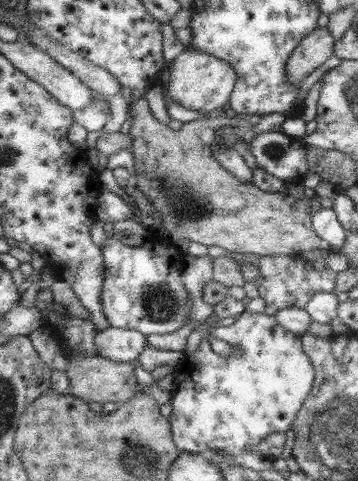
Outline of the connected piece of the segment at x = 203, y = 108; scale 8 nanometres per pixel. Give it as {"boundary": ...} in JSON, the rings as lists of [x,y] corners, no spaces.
{"boundary":[[[191,46],[177,56],[174,62],[170,70],[169,85],[165,89],[167,102],[176,102],[184,108],[206,113],[222,109],[227,102],[230,103],[239,75],[229,62]]]}

